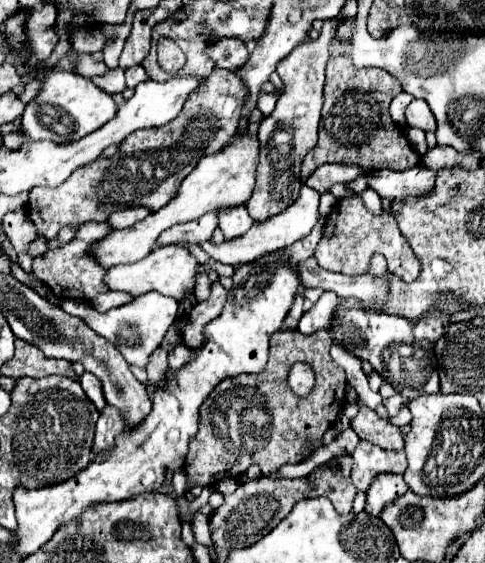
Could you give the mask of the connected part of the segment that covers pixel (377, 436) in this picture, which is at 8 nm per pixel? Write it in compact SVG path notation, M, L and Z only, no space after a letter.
M359 403L359 413L351 421L351 429L359 435L359 439L375 443L389 451L401 451L405 447L405 435L399 427L391 425L389 419L381 419L375 411L367 409Z

